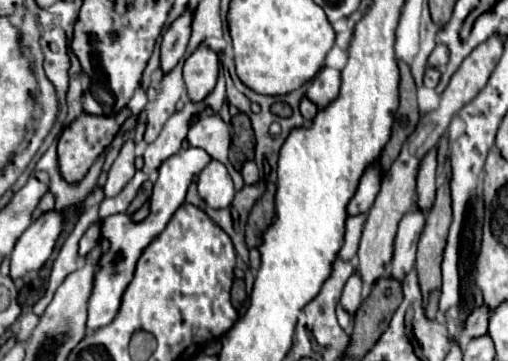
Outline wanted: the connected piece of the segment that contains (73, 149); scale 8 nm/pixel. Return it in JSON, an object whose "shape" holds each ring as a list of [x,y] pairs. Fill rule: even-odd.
{"shape":[[[81,113],[69,127],[63,129],[63,133],[59,137],[59,171],[61,171],[61,175],[69,183],[77,183],[79,179],[83,179],[87,169],[99,157],[99,153],[103,153],[105,147],[113,141],[119,127],[121,127],[121,123],[117,125],[117,121],[113,121],[113,119],[107,121],[107,117]]]}

